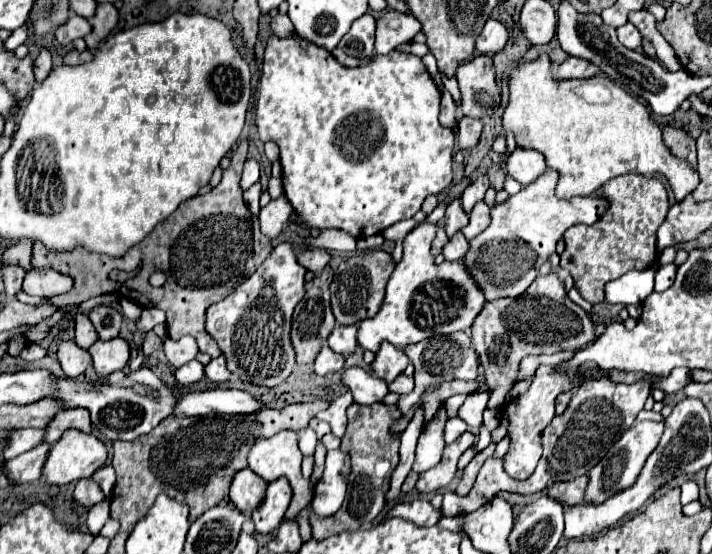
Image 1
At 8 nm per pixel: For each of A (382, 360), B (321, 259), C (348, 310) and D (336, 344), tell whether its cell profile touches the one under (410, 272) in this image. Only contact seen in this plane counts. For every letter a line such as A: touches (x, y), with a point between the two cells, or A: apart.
A: touches (390, 343)
B: apart
C: touches (383, 298)
D: touches (356, 335)

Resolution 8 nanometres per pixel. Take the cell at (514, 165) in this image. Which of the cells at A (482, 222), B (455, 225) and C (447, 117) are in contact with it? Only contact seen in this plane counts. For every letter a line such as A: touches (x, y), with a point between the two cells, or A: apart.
A: apart
B: apart
C: apart

